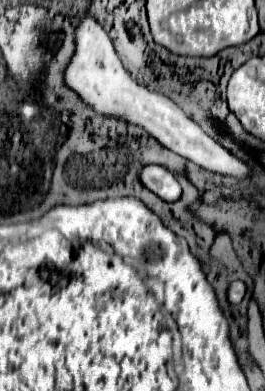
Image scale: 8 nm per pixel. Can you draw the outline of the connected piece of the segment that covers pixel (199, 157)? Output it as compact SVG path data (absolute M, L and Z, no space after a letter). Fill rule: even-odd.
M85 16L75 28L75 52L69 66L65 68L63 80L65 86L69 86L69 90L73 90L85 102L85 106L91 106L93 112L97 112L99 116L123 120L127 124L143 128L161 146L183 156L185 160L205 170L227 174L233 178L245 178L249 174L249 166L245 162L235 158L211 136L207 136L193 120L187 118L187 114L183 114L183 110L175 102L171 102L163 94L151 92L129 76L113 48L109 34L105 32L103 24L93 16Z

